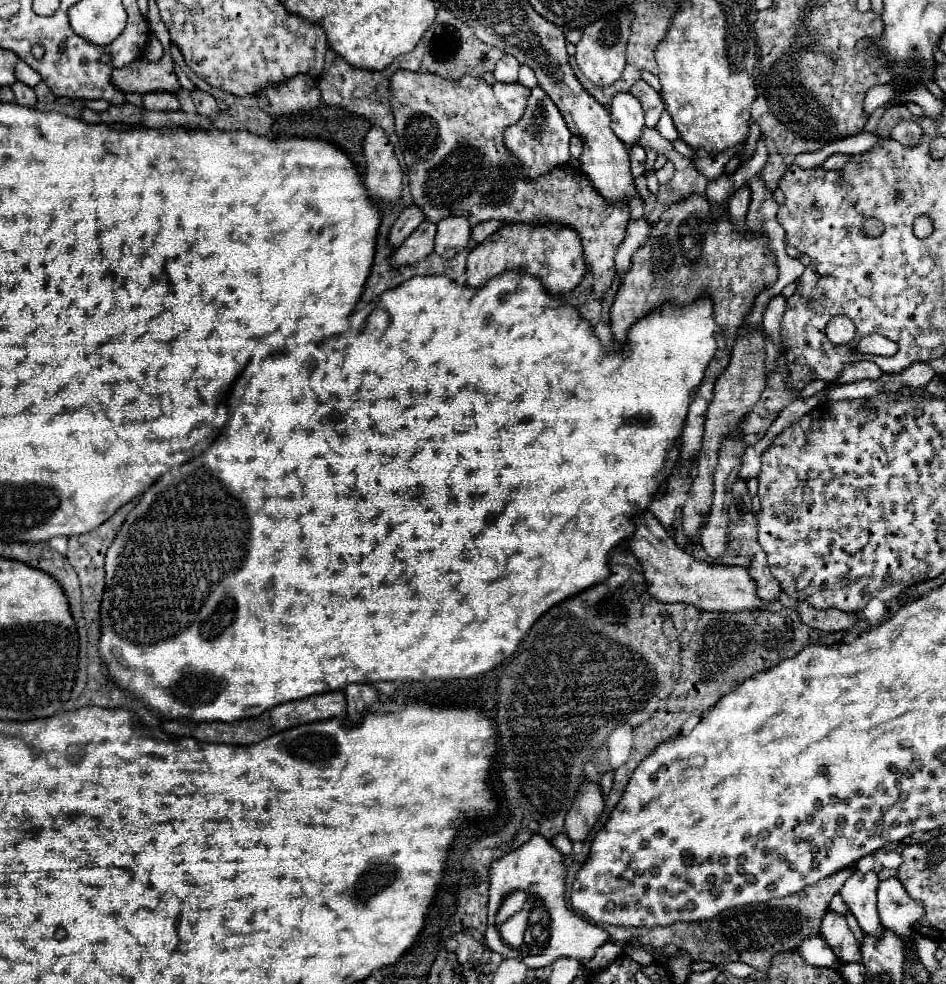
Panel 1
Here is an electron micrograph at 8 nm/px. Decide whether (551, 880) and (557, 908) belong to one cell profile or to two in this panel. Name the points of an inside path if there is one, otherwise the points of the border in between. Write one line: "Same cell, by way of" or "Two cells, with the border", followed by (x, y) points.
Same cell, by way of (552, 894)

